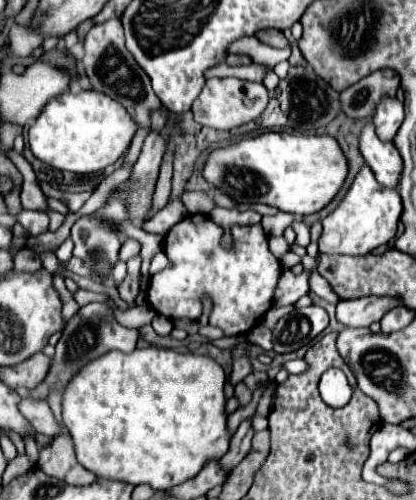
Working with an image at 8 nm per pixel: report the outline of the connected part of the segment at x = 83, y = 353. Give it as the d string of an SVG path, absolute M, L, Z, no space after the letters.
M93 302L93 304L87 304L83 308L79 308L79 312L69 320L61 340L57 342L57 352L51 360L51 370L47 374L47 380L43 380L41 388L35 388L35 392L31 390L25 390L25 388L17 388L17 394L19 396L35 396L35 398L45 398L47 392L57 386L59 390L65 388L67 380L71 380L71 376L81 368L81 364L87 364L95 358L99 358L101 354L109 352L109 350L121 350L121 352L131 352L135 350L135 344L137 344L137 330L129 330L129 328L123 328L119 324L119 334L113 334L113 324L115 320L109 318L109 310L107 310L107 304L105 302Z

